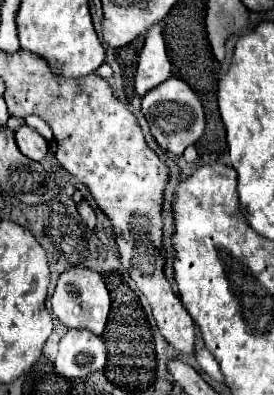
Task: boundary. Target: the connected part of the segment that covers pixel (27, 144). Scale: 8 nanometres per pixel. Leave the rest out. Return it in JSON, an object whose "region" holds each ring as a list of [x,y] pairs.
{"region":[[[22,125],[16,129],[16,143],[18,143],[18,149],[32,161],[42,161],[48,151],[48,141],[28,125]]]}

